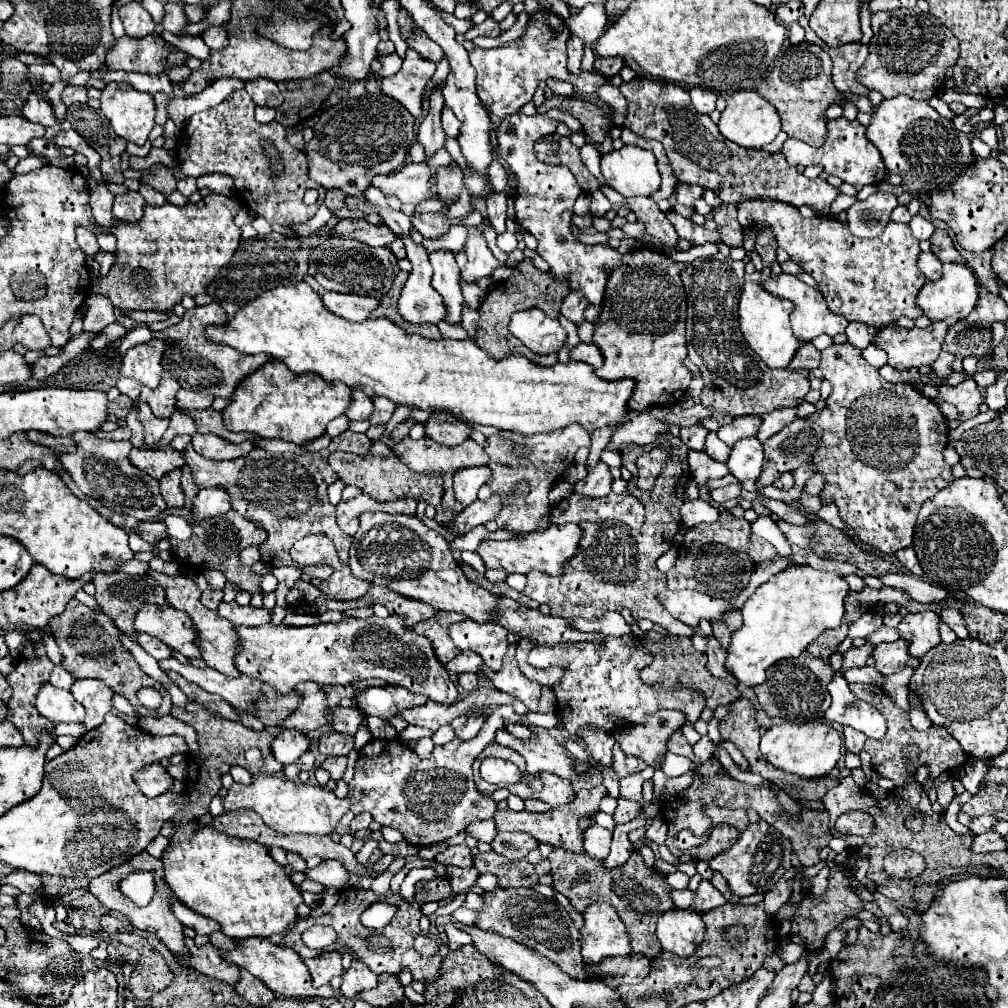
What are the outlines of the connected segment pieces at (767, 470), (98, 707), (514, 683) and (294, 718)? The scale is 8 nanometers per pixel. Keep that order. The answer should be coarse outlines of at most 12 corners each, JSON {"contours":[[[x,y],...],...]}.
{"contours":[[[795,418],[765,440],[757,490],[811,462],[819,424]],[[77,680],[71,694],[87,710],[89,730],[113,708],[115,692],[99,680]],[[509,644],[499,672],[481,672],[497,690],[537,710],[541,686],[525,678]],[[303,682],[293,692],[303,704],[279,730],[311,732],[329,722],[325,694]]]}

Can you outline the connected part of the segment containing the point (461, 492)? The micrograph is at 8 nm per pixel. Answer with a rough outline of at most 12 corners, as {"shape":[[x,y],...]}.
{"shape":[[489,468],[455,474],[455,500],[471,504],[489,480]]}

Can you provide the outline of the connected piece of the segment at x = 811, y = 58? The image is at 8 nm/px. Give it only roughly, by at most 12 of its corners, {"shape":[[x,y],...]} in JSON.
{"shape":[[807,44],[779,52],[755,92],[789,138],[821,146],[825,110],[867,96],[833,86],[829,54]]}

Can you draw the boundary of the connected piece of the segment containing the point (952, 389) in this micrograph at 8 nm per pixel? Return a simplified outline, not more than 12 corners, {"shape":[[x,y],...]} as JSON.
{"shape":[[975,380],[941,386],[937,400],[957,406],[959,416],[949,424],[979,414],[983,402]]}

